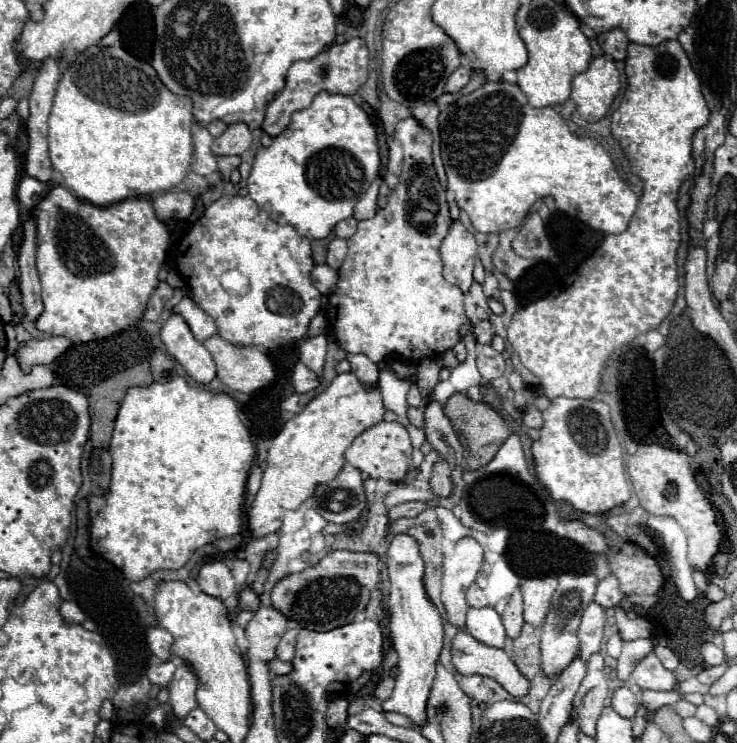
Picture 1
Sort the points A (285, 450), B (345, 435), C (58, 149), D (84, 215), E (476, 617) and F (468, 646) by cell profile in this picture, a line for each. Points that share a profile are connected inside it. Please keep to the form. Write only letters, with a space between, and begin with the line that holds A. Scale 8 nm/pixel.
A B
C
D
E
F

